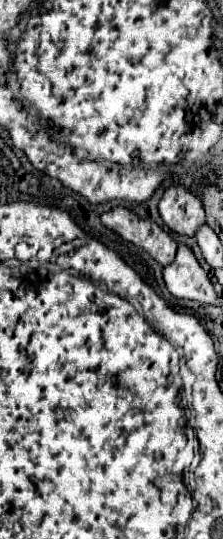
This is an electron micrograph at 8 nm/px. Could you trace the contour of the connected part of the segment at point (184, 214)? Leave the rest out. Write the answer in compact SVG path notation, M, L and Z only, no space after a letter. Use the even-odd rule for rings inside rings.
M178 183L170 185L164 191L164 195L158 203L158 209L160 209L162 221L180 235L192 237L198 231L198 225L202 225L206 221L202 201Z

